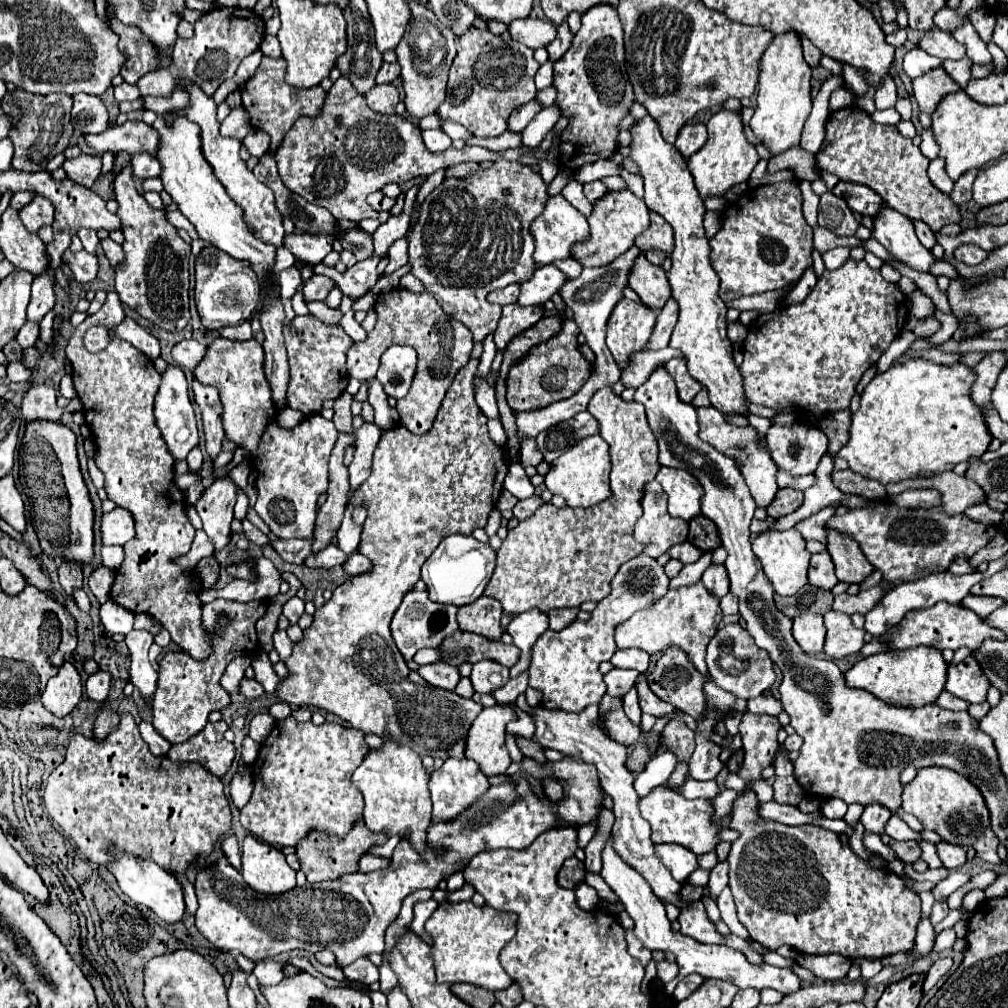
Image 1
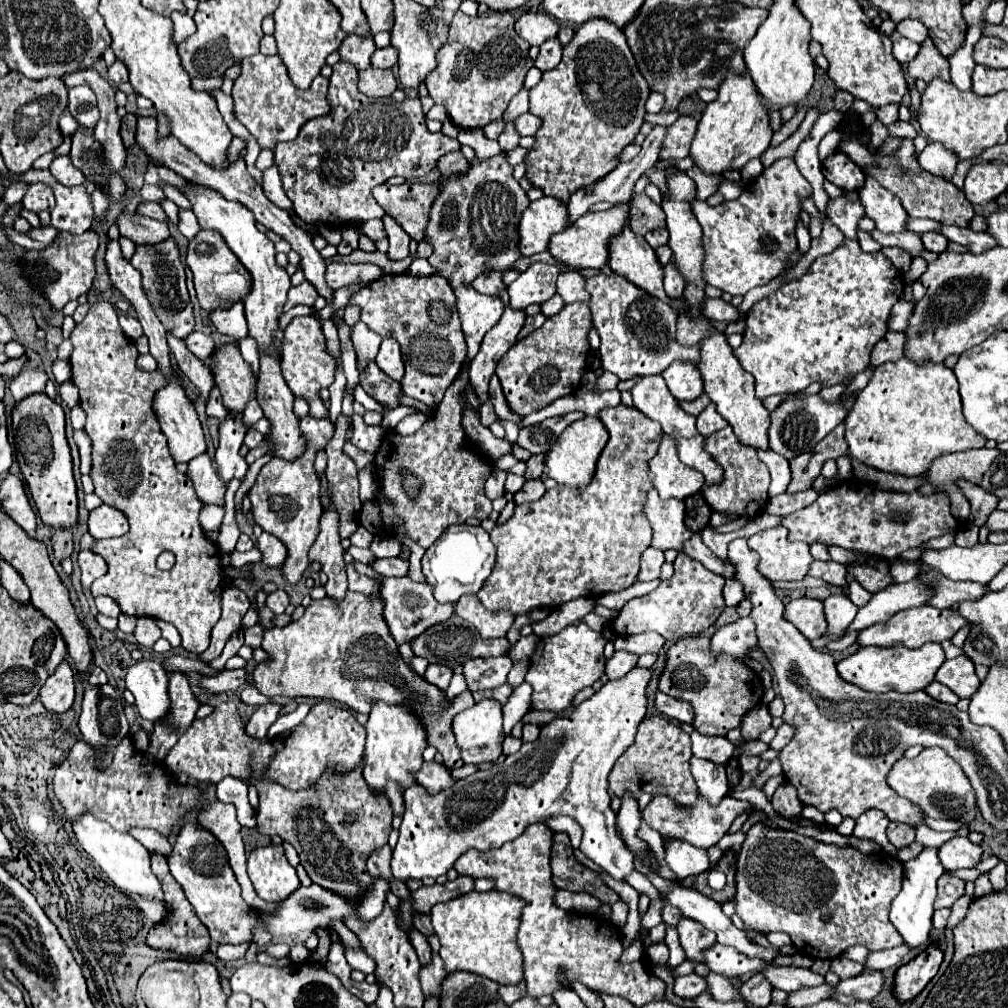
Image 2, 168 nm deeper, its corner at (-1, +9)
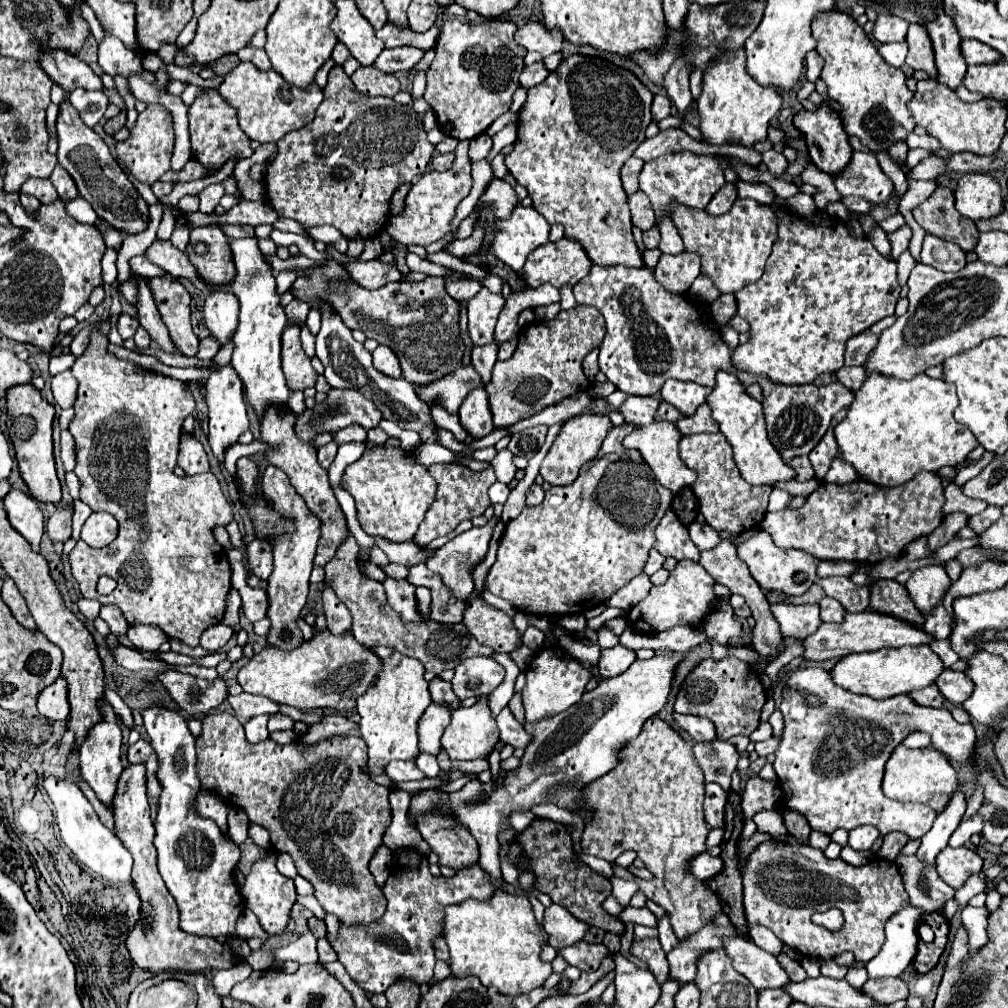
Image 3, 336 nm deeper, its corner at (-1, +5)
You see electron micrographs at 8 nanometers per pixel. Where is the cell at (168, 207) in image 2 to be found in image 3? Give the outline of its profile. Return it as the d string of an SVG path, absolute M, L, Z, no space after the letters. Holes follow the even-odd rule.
M177 226L175 232L173 232L173 236L171 236L173 246L177 246L179 250L185 250L185 246L189 242L189 232L191 232L189 226Z

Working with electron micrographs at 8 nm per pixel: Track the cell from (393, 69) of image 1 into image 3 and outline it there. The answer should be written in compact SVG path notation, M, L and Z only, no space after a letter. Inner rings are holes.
M401 46L401 48L391 48L391 50L385 48L373 66L381 72L395 74L399 70L411 70L421 58L423 58L423 50L415 46Z

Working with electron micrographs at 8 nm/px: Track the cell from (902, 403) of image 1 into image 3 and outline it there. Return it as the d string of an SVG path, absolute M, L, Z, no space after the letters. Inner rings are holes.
M873 372L855 392L855 402L847 416L835 426L835 440L843 460L877 486L899 486L913 480L919 472L937 472L943 466L963 462L979 446L967 426L955 422L955 386L919 374L913 380L879 376Z

